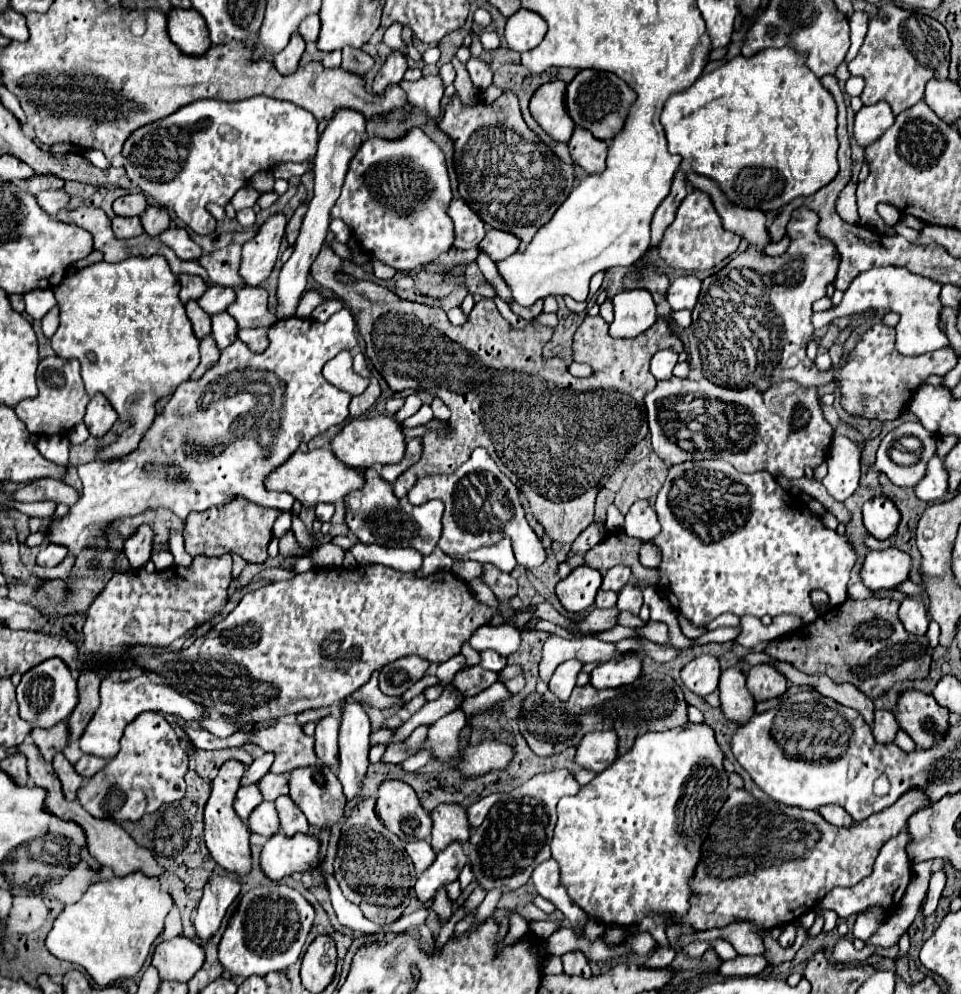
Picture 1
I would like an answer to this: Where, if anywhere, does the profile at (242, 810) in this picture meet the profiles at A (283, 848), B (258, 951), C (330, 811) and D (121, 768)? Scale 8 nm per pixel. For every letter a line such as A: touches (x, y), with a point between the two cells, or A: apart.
A: apart
B: apart
C: apart
D: apart

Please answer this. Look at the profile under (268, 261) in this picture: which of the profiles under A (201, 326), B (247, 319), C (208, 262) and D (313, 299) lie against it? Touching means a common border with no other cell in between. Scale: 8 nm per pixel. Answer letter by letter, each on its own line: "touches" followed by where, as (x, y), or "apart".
A: apart
B: touches (252, 286)
C: touches (239, 266)
D: apart

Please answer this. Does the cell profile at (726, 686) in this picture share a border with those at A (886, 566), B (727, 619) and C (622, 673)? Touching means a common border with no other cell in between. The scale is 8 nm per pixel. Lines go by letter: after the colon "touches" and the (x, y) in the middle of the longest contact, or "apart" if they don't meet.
A: apart
B: apart
C: apart

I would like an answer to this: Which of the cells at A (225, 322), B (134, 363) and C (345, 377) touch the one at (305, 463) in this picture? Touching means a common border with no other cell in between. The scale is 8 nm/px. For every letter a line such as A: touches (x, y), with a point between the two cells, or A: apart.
A: apart
B: apart
C: apart

